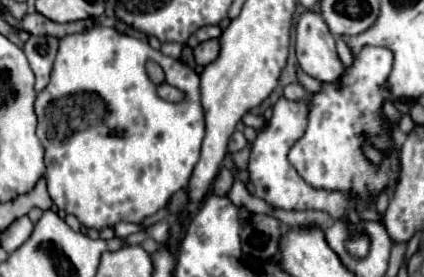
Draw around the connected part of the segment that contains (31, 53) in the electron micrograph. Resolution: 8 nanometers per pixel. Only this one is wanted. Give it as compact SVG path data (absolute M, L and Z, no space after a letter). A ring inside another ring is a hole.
M31 35L31 39L23 47L25 57L31 65L31 71L35 73L35 79L37 79L35 83L37 91L41 91L49 83L49 75L51 75L51 67L53 67L57 49L59 49L59 39L37 37L37 35Z

